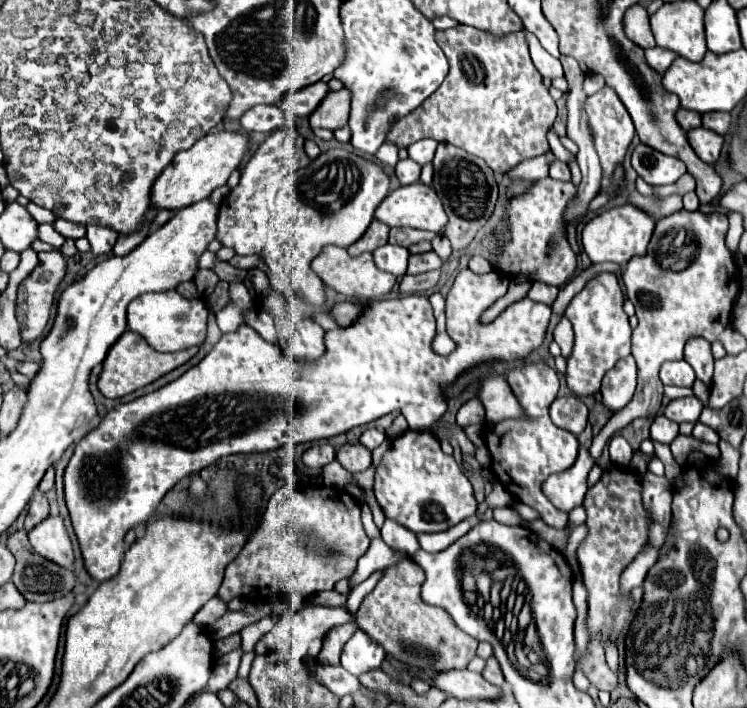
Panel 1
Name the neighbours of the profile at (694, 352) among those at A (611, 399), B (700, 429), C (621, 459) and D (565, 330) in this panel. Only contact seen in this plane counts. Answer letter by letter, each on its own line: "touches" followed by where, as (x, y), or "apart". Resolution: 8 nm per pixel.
A: apart
B: apart
C: apart
D: apart

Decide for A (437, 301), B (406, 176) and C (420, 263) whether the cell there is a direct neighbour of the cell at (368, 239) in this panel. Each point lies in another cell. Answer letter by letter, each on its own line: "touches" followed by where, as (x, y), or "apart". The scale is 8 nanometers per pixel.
A: apart
B: apart
C: apart

